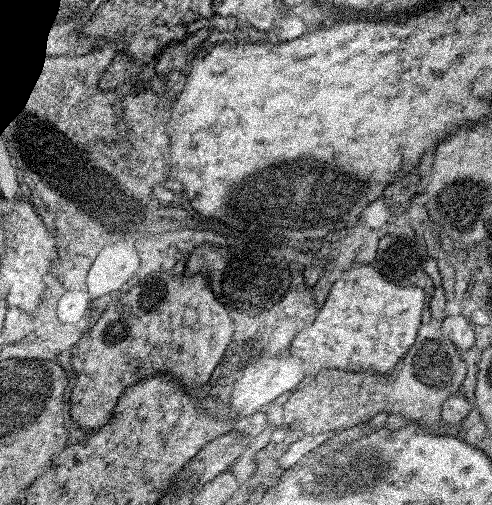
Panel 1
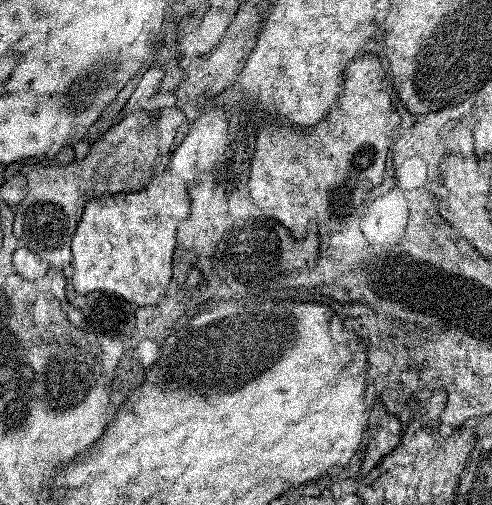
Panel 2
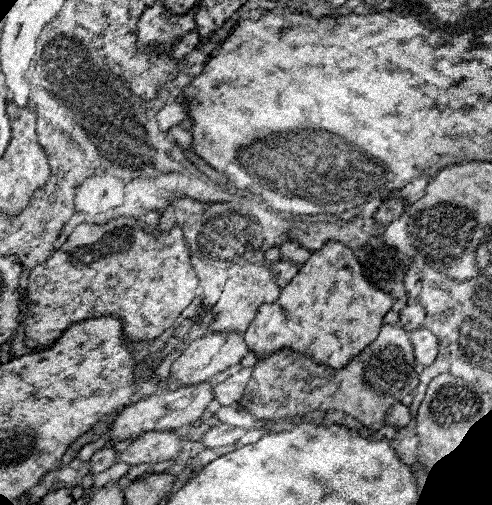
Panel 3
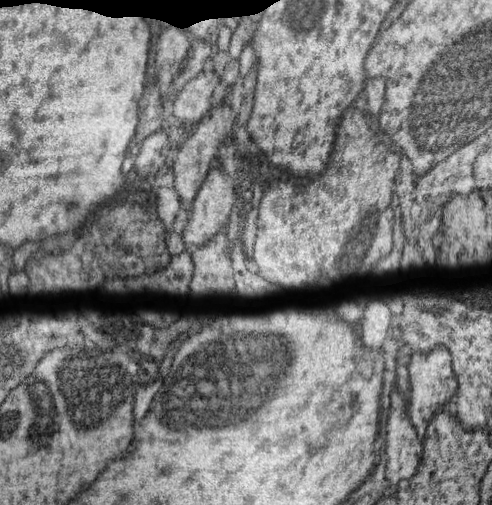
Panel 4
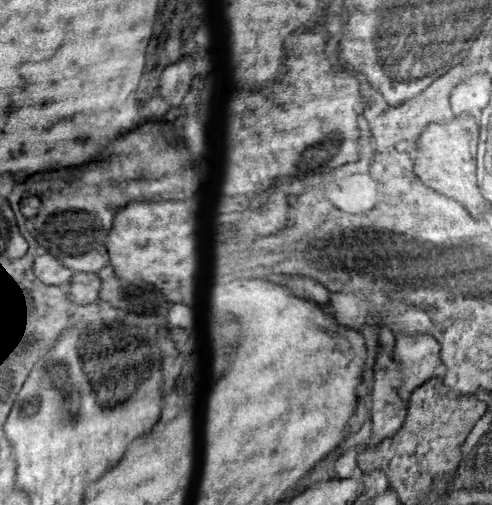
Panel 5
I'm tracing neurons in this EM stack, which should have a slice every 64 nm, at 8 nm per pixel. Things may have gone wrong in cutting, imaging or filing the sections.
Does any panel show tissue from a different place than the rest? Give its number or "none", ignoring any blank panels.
none

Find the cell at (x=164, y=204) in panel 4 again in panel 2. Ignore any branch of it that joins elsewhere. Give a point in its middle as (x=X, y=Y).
(x=125, y=244)

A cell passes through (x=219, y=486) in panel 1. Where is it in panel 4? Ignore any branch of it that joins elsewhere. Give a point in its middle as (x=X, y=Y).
(x=192, y=105)

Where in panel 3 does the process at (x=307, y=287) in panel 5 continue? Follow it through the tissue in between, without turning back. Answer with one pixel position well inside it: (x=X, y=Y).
(x=181, y=136)

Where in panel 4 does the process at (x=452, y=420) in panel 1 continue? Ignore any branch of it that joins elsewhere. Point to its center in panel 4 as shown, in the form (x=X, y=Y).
(x=19, y=284)

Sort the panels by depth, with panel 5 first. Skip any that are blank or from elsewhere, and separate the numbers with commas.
5, 4, 3, 2, 1

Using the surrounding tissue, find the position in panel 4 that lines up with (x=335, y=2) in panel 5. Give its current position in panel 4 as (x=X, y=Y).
(x=373, y=75)

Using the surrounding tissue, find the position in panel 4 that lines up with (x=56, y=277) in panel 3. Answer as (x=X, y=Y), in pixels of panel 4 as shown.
(x=378, y=184)

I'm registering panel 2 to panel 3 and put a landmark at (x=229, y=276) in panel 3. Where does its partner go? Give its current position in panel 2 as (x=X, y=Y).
(x=229, y=219)

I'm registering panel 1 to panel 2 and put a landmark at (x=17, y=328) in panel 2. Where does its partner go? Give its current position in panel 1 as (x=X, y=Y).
(x=489, y=272)

